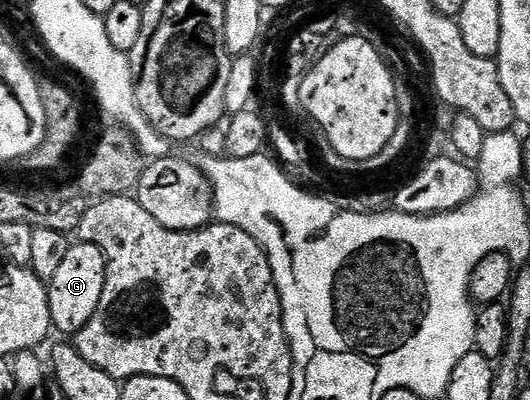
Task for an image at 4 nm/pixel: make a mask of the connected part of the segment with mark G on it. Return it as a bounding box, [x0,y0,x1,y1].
[48,240,108,335]

